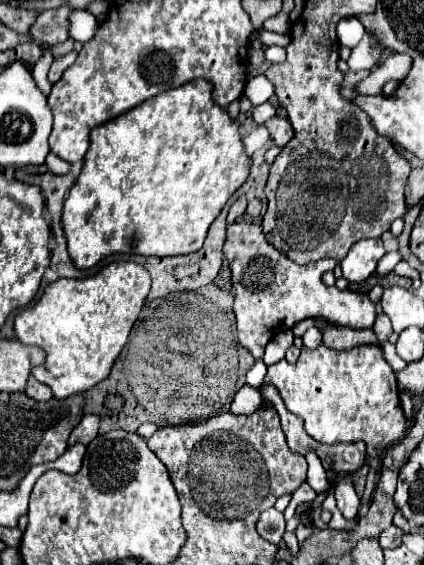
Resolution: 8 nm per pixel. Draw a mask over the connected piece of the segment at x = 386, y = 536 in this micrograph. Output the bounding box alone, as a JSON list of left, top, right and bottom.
[378,526,404,548]

